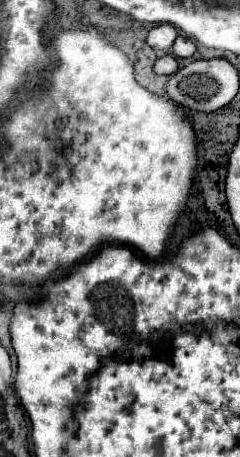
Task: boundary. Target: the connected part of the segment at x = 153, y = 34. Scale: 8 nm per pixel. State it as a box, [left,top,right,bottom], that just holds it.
[146,23,178,51]

